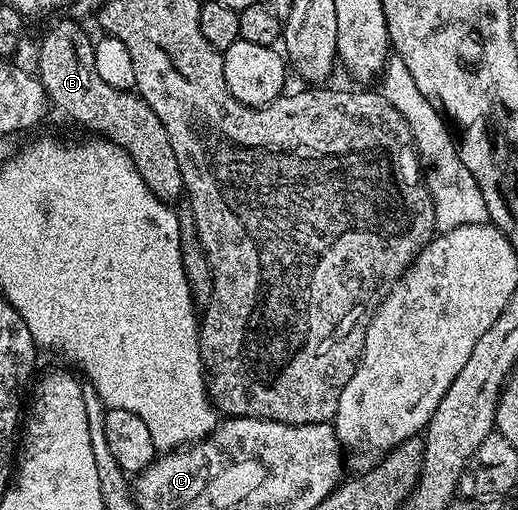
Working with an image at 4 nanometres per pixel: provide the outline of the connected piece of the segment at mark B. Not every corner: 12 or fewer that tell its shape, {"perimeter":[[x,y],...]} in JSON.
{"perimeter":[[77,22],[50,26],[34,69],[49,102],[126,150],[159,201],[182,171],[139,95],[98,75]]}

